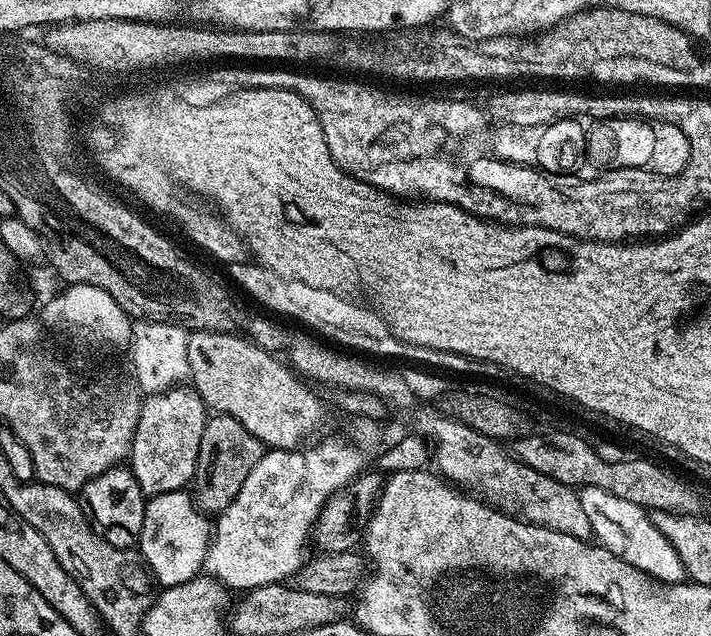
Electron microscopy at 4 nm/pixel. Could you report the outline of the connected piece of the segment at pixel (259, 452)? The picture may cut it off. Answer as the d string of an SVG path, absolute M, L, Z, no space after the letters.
M212 414L205 419L202 430L202 446L198 446L198 466L192 475L190 495L193 503L204 514L219 514L230 506L230 502L242 490L246 474L258 466L266 447L249 430L243 428L234 418Z

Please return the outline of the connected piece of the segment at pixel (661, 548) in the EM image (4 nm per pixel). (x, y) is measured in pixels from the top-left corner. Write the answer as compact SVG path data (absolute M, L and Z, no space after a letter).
M582 488L579 493L582 510L586 518L590 518L592 534L599 547L610 550L610 554L622 558L622 562L634 566L661 585L678 584L685 579L686 573L682 558L678 558L678 550L674 550L666 534L658 530L647 508L634 506L634 502L626 502L626 498L617 498L615 494L610 494L610 490Z

